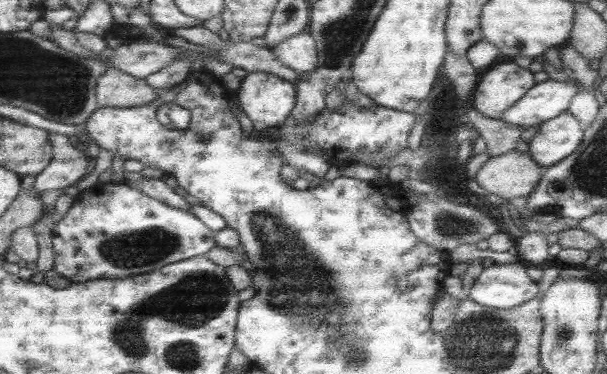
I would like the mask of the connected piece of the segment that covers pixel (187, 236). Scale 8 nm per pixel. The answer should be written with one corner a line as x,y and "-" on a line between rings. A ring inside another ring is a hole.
124,181
103,184
104,186
94,186
94,190
88,189
79,193
70,214
54,229
56,272
73,284
102,279
122,280
154,272
169,264
205,255
216,245
215,232
192,212
184,212
156,200

